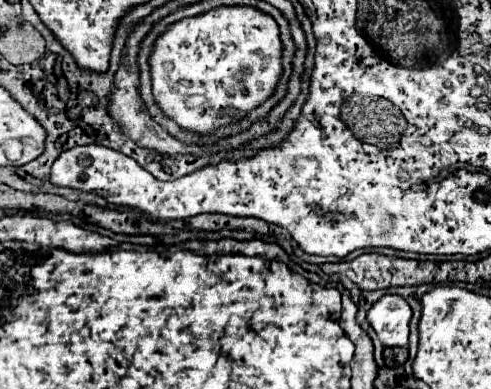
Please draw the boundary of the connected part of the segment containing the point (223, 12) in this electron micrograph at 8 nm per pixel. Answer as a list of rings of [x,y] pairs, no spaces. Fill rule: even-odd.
[[[219,7],[205,15],[183,19],[163,33],[149,59],[153,77],[153,95],[163,113],[177,121],[181,129],[211,133],[213,129],[233,123],[267,97],[273,95],[281,75],[281,39],[277,23],[253,7]],[[249,69],[249,75],[243,75]]]

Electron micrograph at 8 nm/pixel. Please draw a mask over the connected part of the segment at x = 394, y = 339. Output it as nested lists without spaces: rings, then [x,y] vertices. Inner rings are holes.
[[[383,295],[369,311],[367,321],[387,347],[407,347],[411,307],[401,295]]]

